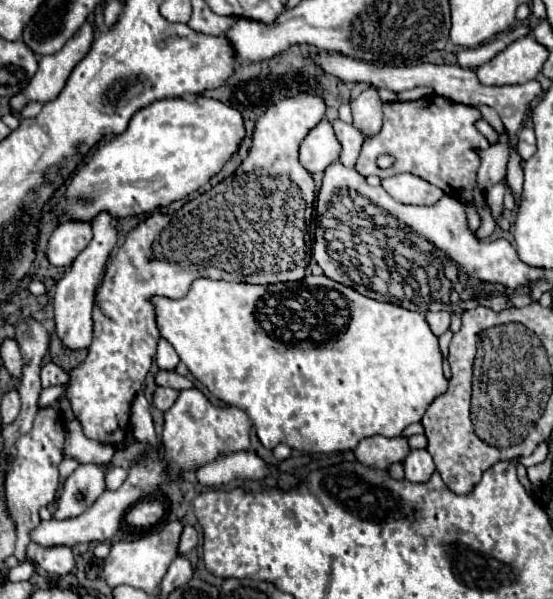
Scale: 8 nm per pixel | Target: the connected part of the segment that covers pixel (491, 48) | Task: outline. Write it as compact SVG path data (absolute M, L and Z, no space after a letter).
M519 26L519 28L515 28L513 32L505 34L501 40L495 40L495 42L483 44L483 46L479 46L479 48L461 50L461 52L457 54L459 64L463 64L465 68L477 68L477 66L489 62L489 60L491 60L497 52L501 52L509 42L513 42L513 40L517 40L519 36L525 36L525 34L527 34L527 28L525 28L525 26Z

